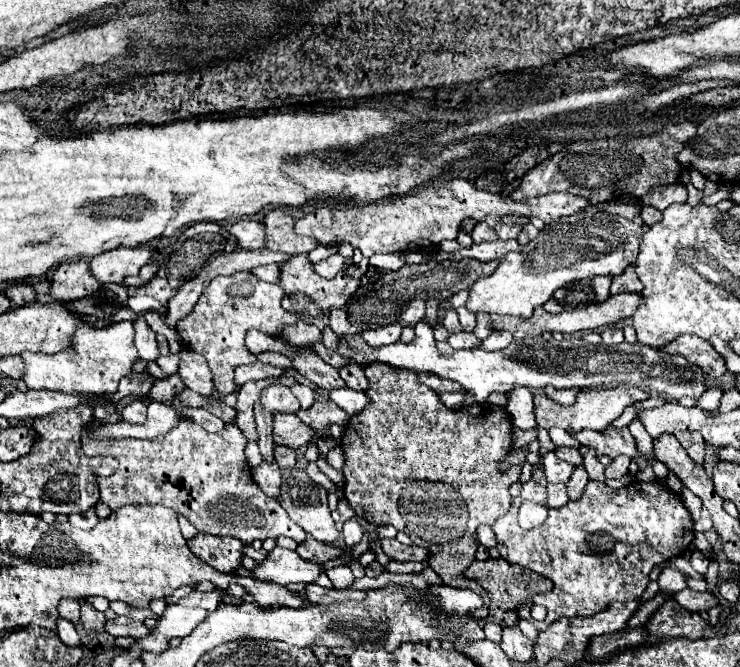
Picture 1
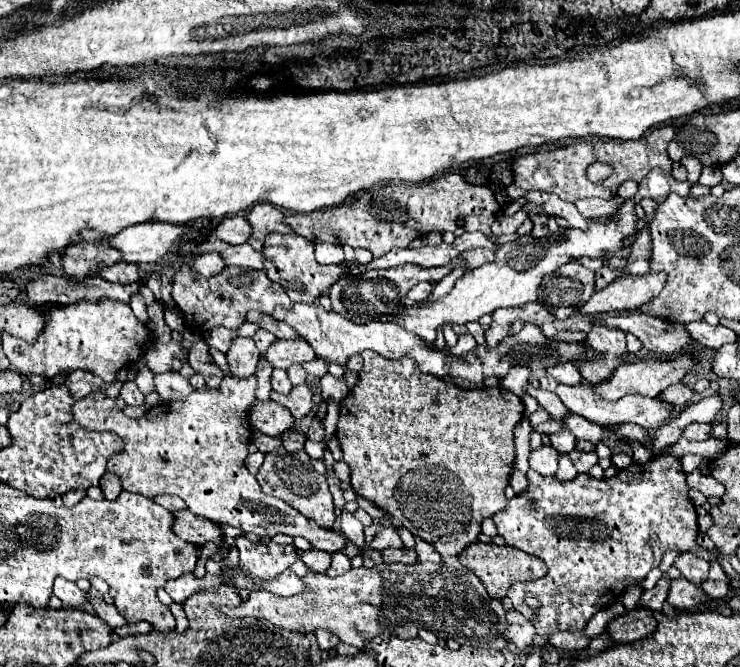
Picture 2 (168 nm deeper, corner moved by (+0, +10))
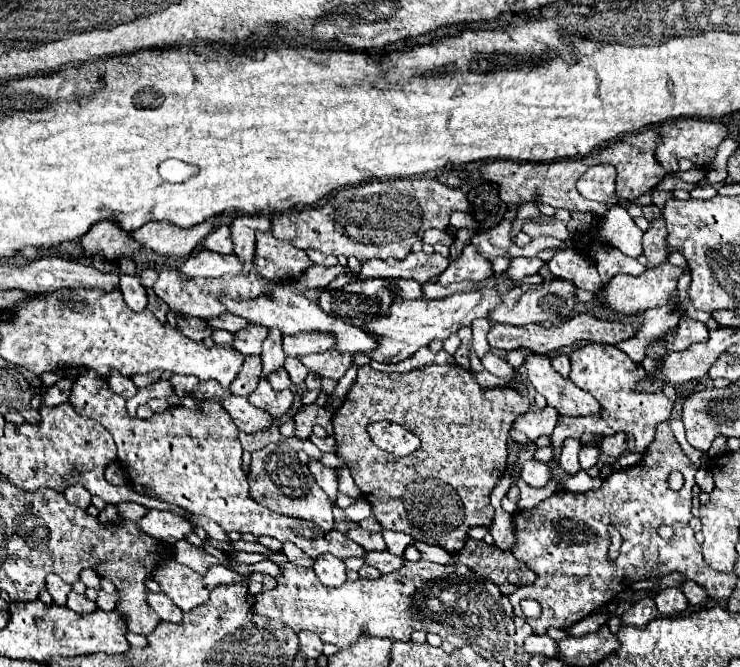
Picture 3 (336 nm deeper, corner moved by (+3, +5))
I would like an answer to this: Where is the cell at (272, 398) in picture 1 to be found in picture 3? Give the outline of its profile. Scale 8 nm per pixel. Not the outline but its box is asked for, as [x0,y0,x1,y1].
[269,369,291,391]

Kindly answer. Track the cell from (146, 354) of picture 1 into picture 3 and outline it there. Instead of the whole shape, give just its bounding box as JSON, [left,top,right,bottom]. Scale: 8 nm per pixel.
[119,275,147,311]

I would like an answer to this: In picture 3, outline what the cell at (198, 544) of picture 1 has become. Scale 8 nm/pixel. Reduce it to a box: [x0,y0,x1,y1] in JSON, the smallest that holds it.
[139,511,195,545]

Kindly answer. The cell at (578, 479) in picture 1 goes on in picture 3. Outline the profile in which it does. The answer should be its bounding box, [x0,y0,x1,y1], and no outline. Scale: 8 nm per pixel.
[579,445,599,471]

